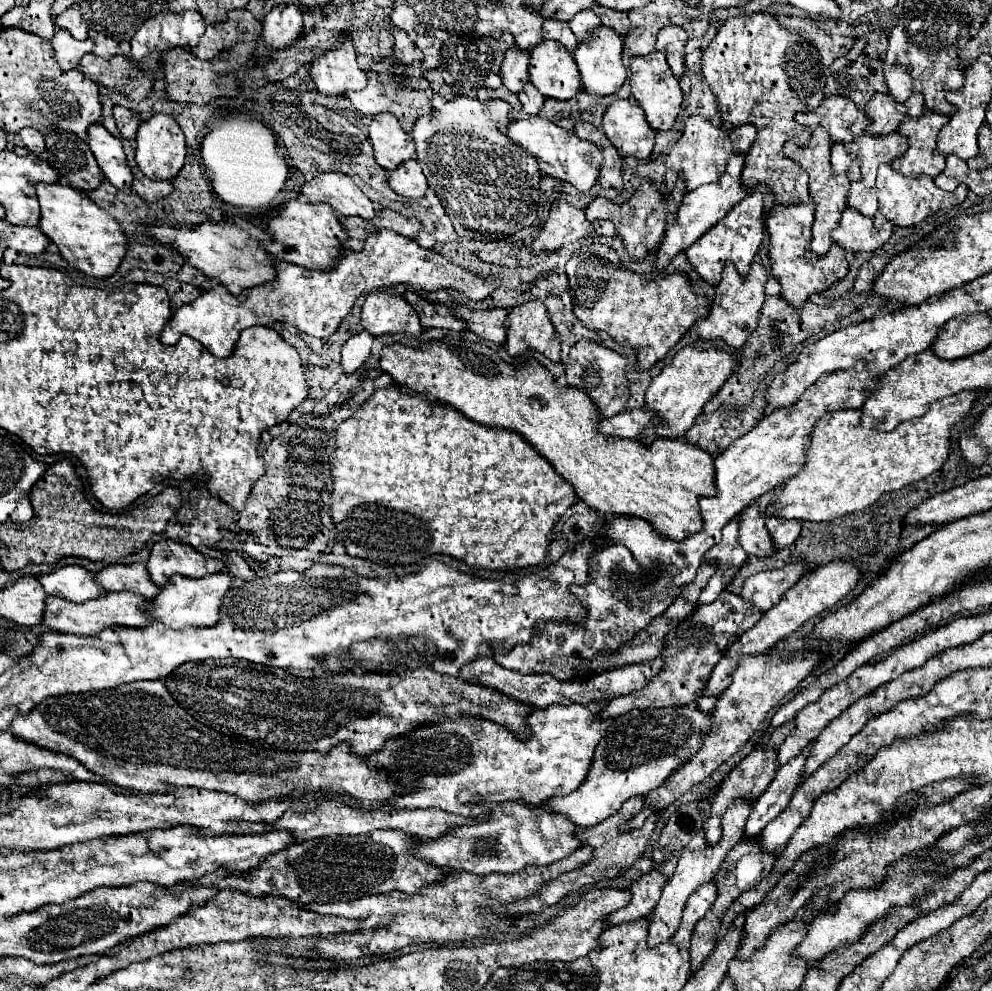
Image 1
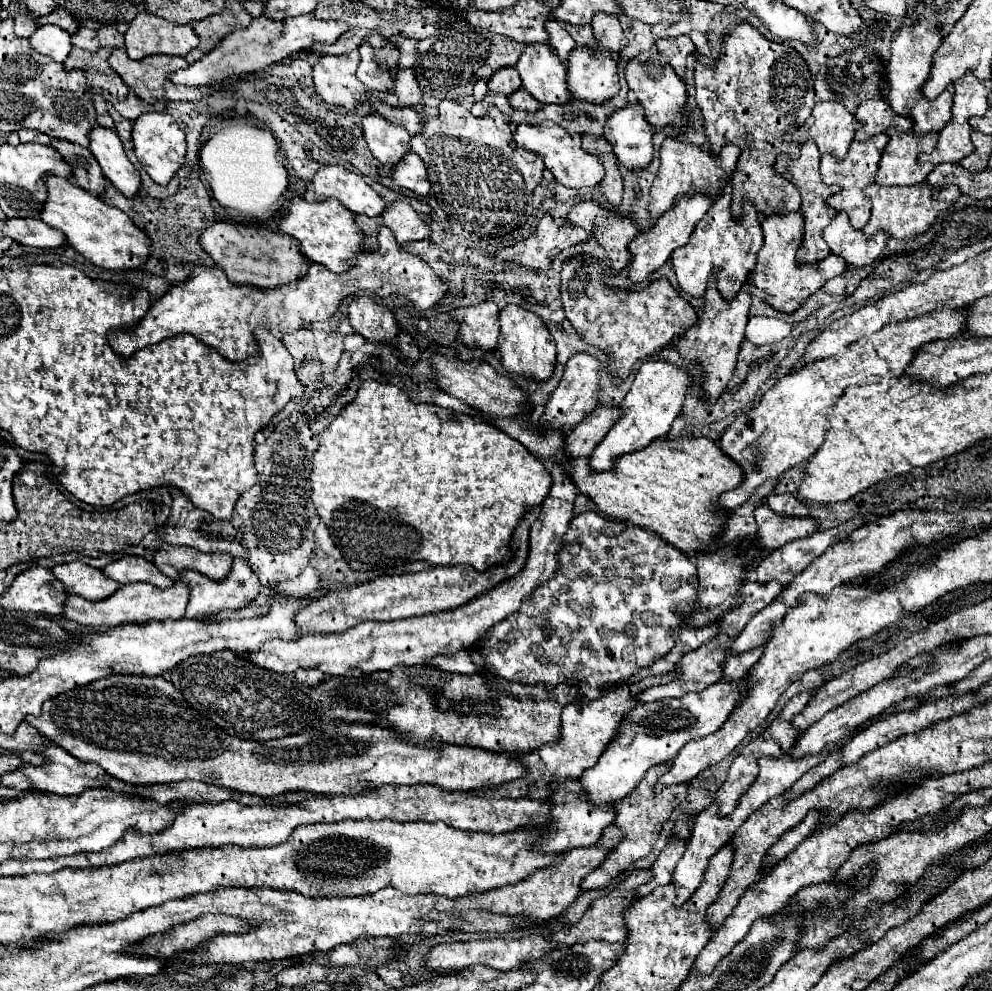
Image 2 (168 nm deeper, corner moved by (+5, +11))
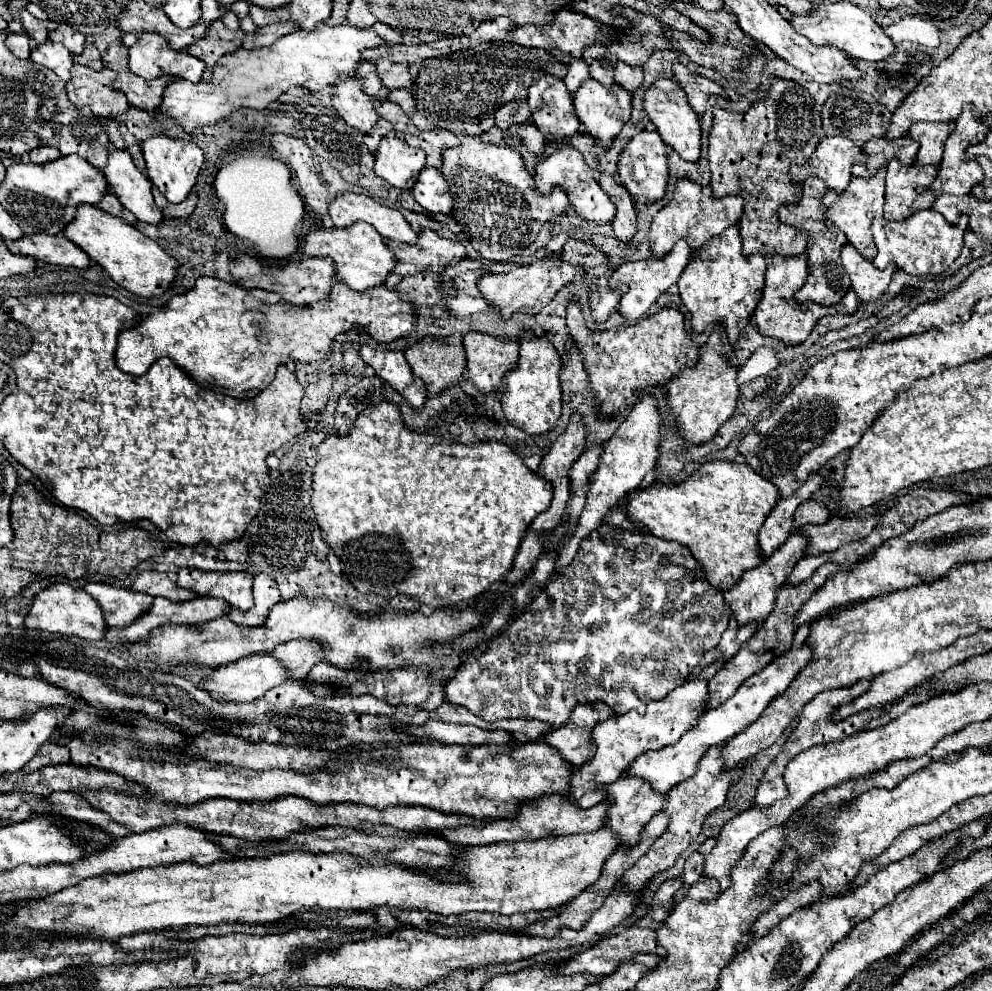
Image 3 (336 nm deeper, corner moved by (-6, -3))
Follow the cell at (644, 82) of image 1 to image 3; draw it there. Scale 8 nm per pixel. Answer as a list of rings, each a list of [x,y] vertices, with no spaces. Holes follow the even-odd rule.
[[[657,77],[653,87],[645,91],[643,97],[643,109],[647,111],[651,123],[657,127],[661,139],[673,147],[685,161],[697,161],[701,153],[701,127],[699,127],[699,115],[689,107],[687,95],[681,89],[679,83],[667,77]]]

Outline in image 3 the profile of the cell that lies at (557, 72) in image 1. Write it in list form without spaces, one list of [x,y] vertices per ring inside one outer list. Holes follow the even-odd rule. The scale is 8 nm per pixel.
[[[543,75],[533,87],[529,87],[527,103],[531,107],[531,121],[547,141],[571,137],[581,131],[581,121],[573,111],[573,95],[567,91],[563,79]]]

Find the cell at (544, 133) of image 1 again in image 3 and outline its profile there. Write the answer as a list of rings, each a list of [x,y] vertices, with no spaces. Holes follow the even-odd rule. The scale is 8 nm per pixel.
[[[563,145],[559,151],[551,153],[549,157],[545,157],[537,167],[535,167],[535,185],[541,193],[549,193],[555,185],[561,185],[573,205],[573,209],[577,211],[577,215],[593,221],[593,223],[607,223],[615,217],[615,207],[613,201],[605,195],[605,191],[601,191],[599,183],[595,181],[591,169],[587,167],[587,163],[583,161],[583,155],[569,145]]]

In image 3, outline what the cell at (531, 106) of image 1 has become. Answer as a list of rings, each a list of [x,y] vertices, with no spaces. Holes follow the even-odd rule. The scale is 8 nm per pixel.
[[[521,123],[521,127],[509,127],[511,135],[519,135],[523,139],[523,143],[529,147],[529,151],[541,155],[545,149],[545,137],[541,135],[541,131],[537,131],[537,127],[533,127],[533,123]]]

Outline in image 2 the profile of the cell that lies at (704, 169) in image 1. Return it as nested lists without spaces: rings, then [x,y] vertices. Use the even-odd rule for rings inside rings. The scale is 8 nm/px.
[[[674,137],[664,139],[660,147],[660,169],[650,187],[650,205],[648,205],[650,219],[654,221],[660,215],[664,215],[680,195],[702,193],[702,195],[708,195],[710,199],[718,199],[724,193],[732,173],[736,171],[738,155],[740,155],[740,149],[734,145],[726,145],[722,153],[714,157],[712,153],[708,153],[706,147],[694,147]]]

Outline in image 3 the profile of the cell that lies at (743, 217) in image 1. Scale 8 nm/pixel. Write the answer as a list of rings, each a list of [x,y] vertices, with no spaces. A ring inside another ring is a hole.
[[[739,223],[727,227],[721,235],[713,237],[705,247],[701,247],[701,251],[697,251],[697,255],[691,255],[677,285],[679,295],[687,311],[691,313],[693,331],[703,331],[709,323],[725,323],[729,343],[735,345],[739,331],[747,325],[761,299],[765,269],[767,261],[763,253],[747,257],[741,253]]]

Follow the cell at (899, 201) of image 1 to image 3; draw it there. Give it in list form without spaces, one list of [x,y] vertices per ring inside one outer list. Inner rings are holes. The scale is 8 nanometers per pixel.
[[[933,209],[917,211],[909,219],[903,219],[903,221],[885,221],[883,229],[887,235],[889,257],[899,269],[903,269],[911,275],[935,277],[935,275],[947,271],[949,265],[957,259],[957,255],[963,247],[963,233],[967,229],[967,223],[969,223],[969,217],[961,215],[959,223],[951,225],[949,221],[945,221],[945,217],[941,217]]]

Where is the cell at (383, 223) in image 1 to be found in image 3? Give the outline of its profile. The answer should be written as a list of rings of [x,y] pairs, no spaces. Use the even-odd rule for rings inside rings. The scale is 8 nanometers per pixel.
[[[431,229],[419,231],[417,245],[397,243],[397,241],[389,239],[387,247],[395,255],[395,269],[393,271],[401,277],[415,275],[415,271],[425,271],[427,267],[431,271],[443,271],[443,267],[449,261],[459,261],[465,257],[465,247],[461,243],[441,239]]]

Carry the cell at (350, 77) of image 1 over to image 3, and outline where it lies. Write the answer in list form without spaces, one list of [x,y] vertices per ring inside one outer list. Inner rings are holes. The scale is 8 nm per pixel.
[[[357,75],[339,79],[335,83],[331,105],[347,125],[361,133],[371,133],[371,127],[377,121],[377,97],[367,95],[363,85],[365,81]]]

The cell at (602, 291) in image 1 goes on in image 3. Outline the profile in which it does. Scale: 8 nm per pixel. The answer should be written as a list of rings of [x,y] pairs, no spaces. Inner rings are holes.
[[[573,299],[567,307],[567,329],[585,359],[593,395],[599,399],[603,415],[623,413],[637,403],[639,393],[645,387],[665,385],[681,369],[693,367],[699,359],[699,347],[685,331],[685,315],[677,307],[665,307],[635,325],[591,331],[585,323],[579,301]]]

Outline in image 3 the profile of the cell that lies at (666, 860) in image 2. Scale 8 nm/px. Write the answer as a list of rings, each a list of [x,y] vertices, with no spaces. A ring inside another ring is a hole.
[[[699,851],[691,853],[691,855],[689,855],[689,859],[685,861],[685,871],[683,871],[683,887],[675,893],[675,895],[679,895],[679,901],[687,895],[689,887],[701,879],[701,869],[703,869],[703,863],[705,863],[705,855],[703,855],[703,853],[699,853]]]

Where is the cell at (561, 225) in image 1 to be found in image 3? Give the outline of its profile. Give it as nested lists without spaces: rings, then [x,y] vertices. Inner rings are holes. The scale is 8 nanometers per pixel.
[[[547,255],[543,259],[537,259],[531,265],[521,265],[515,271],[509,273],[499,273],[499,275],[483,275],[477,281],[477,287],[481,291],[481,295],[505,317],[509,317],[513,311],[525,311],[529,315],[539,313],[553,297],[559,289],[563,289],[567,283],[573,281],[573,277],[577,275],[579,267],[571,265],[571,263],[561,263],[559,257]]]

